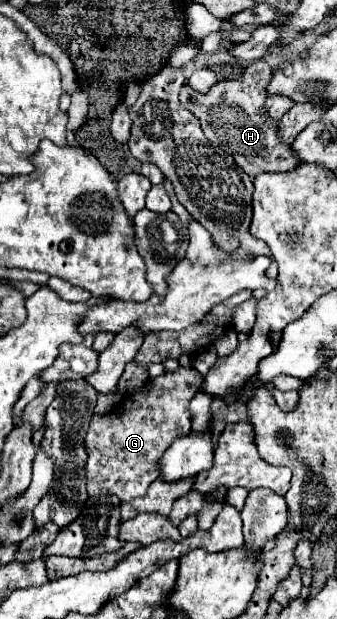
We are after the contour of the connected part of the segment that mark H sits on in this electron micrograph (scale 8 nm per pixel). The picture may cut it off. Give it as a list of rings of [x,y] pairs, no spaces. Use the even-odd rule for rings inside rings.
[[[265,59],[253,61],[241,77],[237,79],[225,79],[217,81],[215,87],[207,93],[199,93],[191,89],[191,85],[185,85],[179,99],[185,109],[195,113],[195,117],[201,121],[201,129],[205,137],[219,145],[225,147],[235,161],[239,163],[245,173],[251,177],[257,177],[263,171],[291,171],[299,167],[303,161],[295,155],[291,145],[283,145],[279,133],[279,121],[267,117],[265,109],[265,99],[267,99],[267,81],[271,81],[273,69]]]

